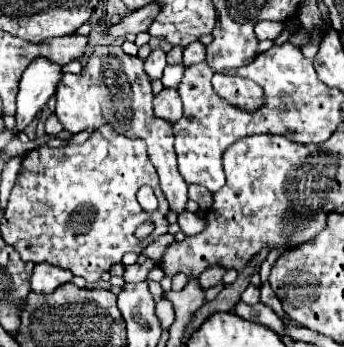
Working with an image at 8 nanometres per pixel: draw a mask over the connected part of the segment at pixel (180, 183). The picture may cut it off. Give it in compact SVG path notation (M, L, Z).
M95 46L81 74L65 74L57 86L57 108L55 114L63 128L71 134L83 130L97 130L103 124L111 124L117 132L125 136L143 138L147 142L151 162L159 174L161 192L165 194L169 208L177 214L185 212L189 202L187 184L177 170L175 150L173 150L173 124L153 116L153 90L151 80L143 70L143 60L139 56L129 56L121 46Z

